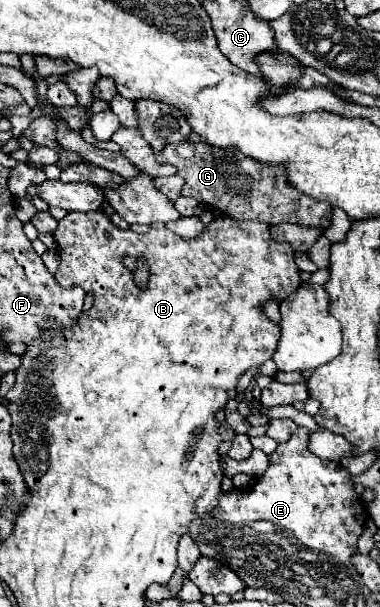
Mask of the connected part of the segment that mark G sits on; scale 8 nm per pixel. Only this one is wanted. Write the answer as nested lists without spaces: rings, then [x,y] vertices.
[[[180,142],[180,144],[168,144],[162,152],[156,154],[156,160],[162,164],[172,164],[178,174],[186,180],[182,188],[182,196],[192,196],[212,208],[218,208],[220,212],[236,218],[236,220],[260,220],[266,224],[282,224],[282,222],[292,222],[300,226],[320,226],[322,216],[332,214],[332,206],[328,202],[314,200],[298,190],[294,190],[288,182],[280,166],[270,166],[270,164],[260,164],[252,158],[246,158],[242,152],[232,150],[232,148],[214,148],[204,142]]]

